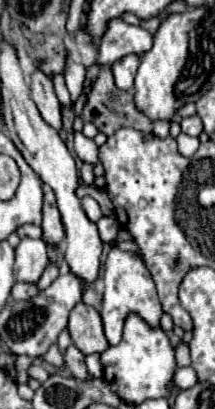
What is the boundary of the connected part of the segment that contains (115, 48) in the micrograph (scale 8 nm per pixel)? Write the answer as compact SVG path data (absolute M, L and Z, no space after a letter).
M112 18L106 26L106 32L98 40L98 52L102 48L98 62L110 66L128 54L142 56L146 50L150 50L150 46L152 46L150 32L146 32L140 26L132 26L122 18Z

